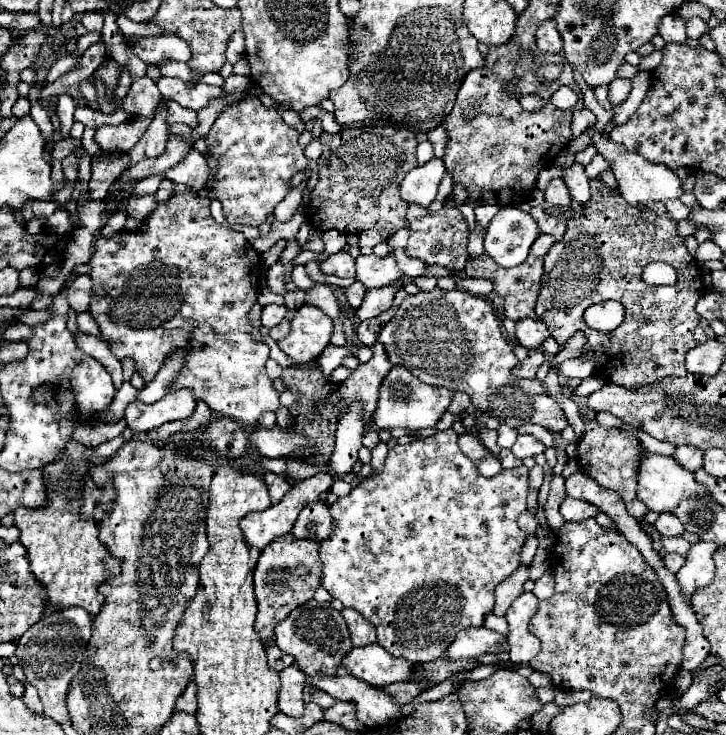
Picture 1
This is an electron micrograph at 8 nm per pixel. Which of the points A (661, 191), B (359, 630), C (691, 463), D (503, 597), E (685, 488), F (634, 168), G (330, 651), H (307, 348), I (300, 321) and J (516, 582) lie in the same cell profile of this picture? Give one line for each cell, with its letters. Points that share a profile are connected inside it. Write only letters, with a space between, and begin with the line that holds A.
A F
B
C
D J
E
G
H I

